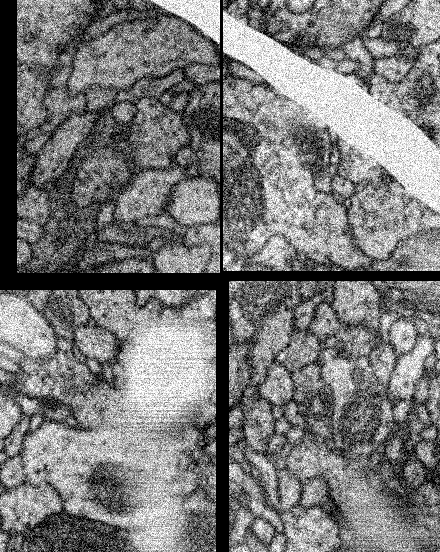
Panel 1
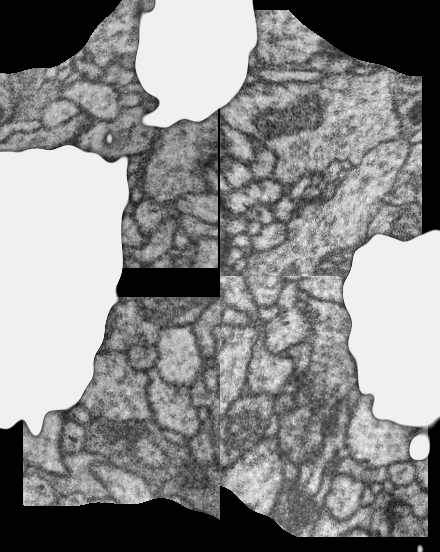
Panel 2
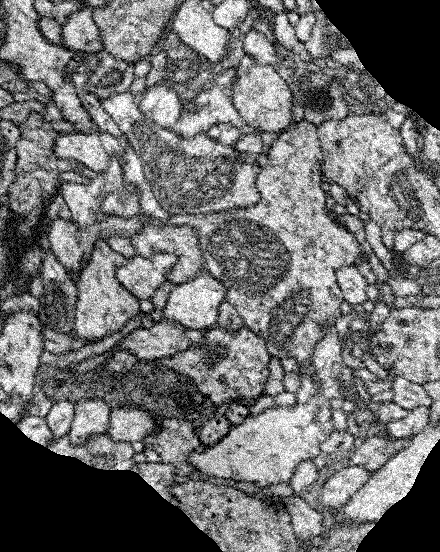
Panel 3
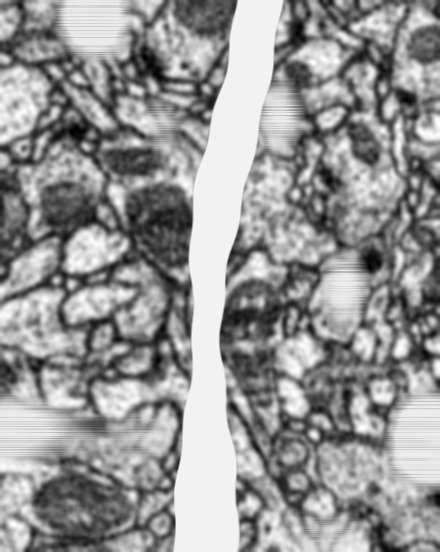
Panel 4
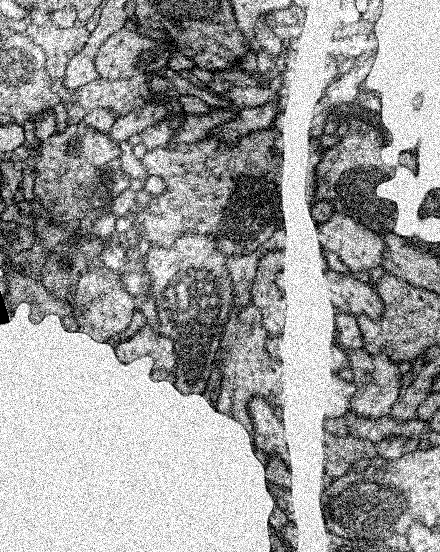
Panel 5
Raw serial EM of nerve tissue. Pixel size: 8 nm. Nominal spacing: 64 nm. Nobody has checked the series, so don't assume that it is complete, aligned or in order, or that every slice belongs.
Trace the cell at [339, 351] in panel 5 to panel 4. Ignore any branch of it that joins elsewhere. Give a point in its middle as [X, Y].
[142, 362]

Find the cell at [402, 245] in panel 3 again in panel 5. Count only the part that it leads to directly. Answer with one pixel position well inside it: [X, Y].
[98, 119]

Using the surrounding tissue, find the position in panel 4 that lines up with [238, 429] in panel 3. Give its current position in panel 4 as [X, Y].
[7, 138]

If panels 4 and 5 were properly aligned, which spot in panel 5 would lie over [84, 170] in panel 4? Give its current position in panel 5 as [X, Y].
[344, 159]

